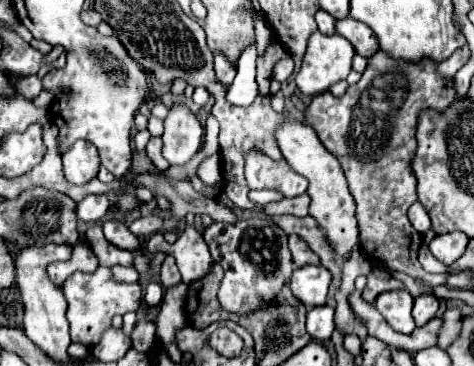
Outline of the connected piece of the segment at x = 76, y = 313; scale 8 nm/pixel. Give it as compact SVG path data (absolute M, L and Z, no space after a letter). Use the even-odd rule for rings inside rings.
M99 266L93 274L75 272L67 278L65 284L61 284L61 290L65 294L65 300L69 304L67 308L67 320L71 326L71 342L79 342L83 346L95 346L99 344L103 332L111 326L113 316L125 314L139 308L141 302L141 286L135 284L117 284L111 276L111 270L105 266Z

